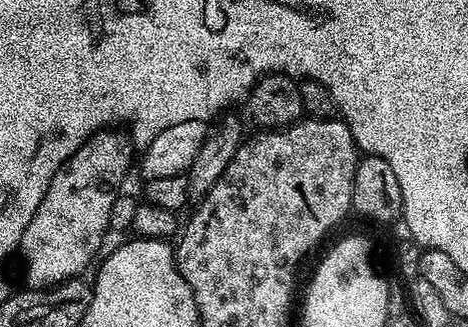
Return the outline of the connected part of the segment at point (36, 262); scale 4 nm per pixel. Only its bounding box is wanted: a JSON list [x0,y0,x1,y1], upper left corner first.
[20,131,135,289]

